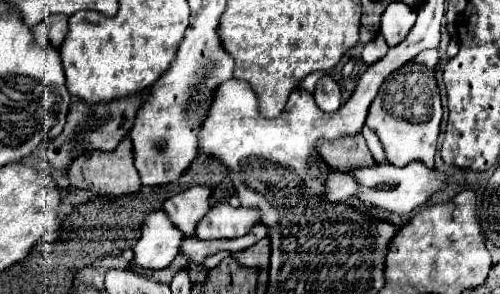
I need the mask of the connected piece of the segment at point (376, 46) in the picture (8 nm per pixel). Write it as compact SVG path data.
M378 34L374 40L370 40L370 42L364 46L364 50L362 50L362 60L364 60L364 62L376 62L376 60L384 58L386 52L388 52L388 46L386 46L382 34Z

